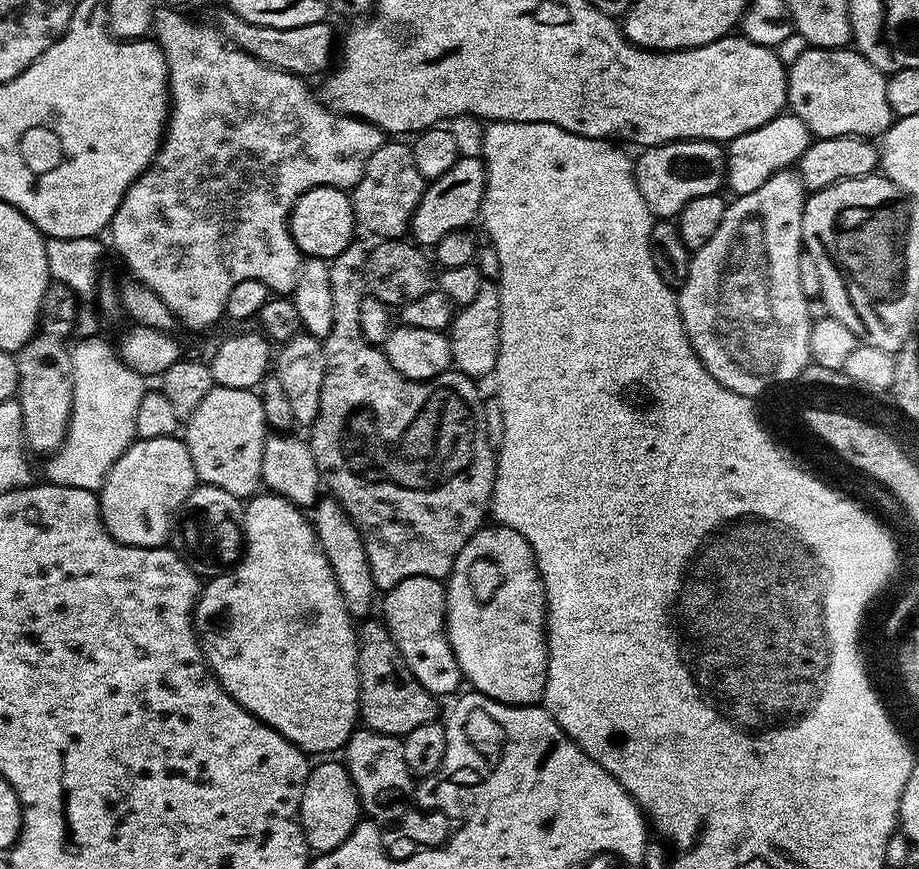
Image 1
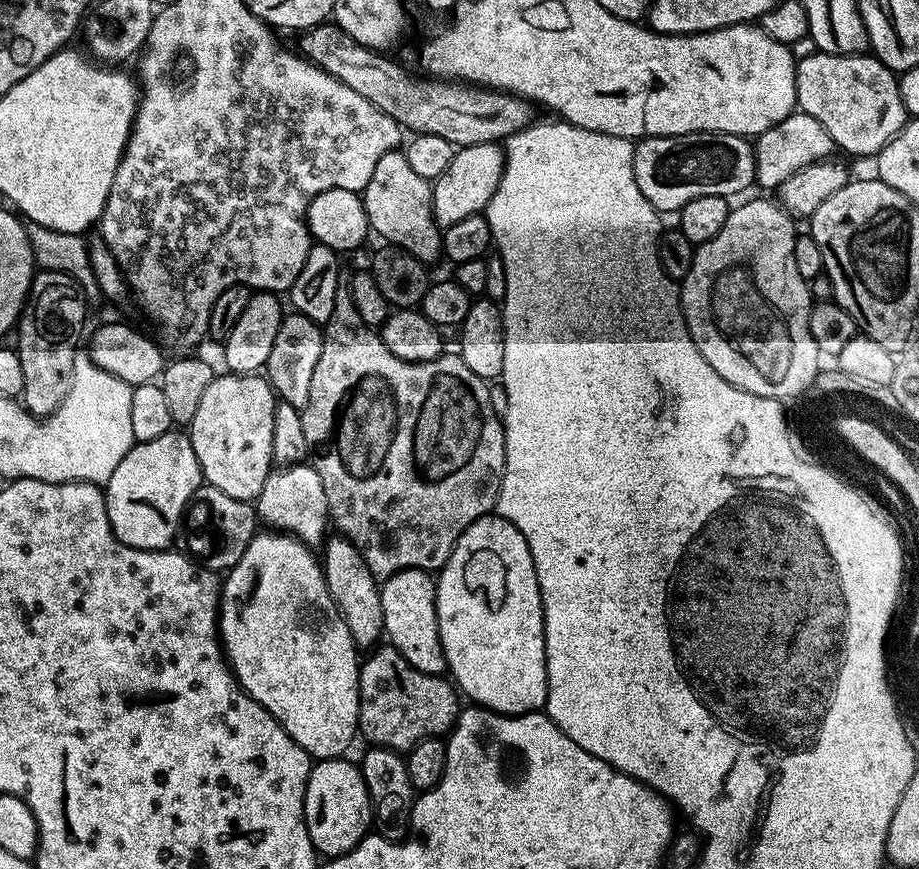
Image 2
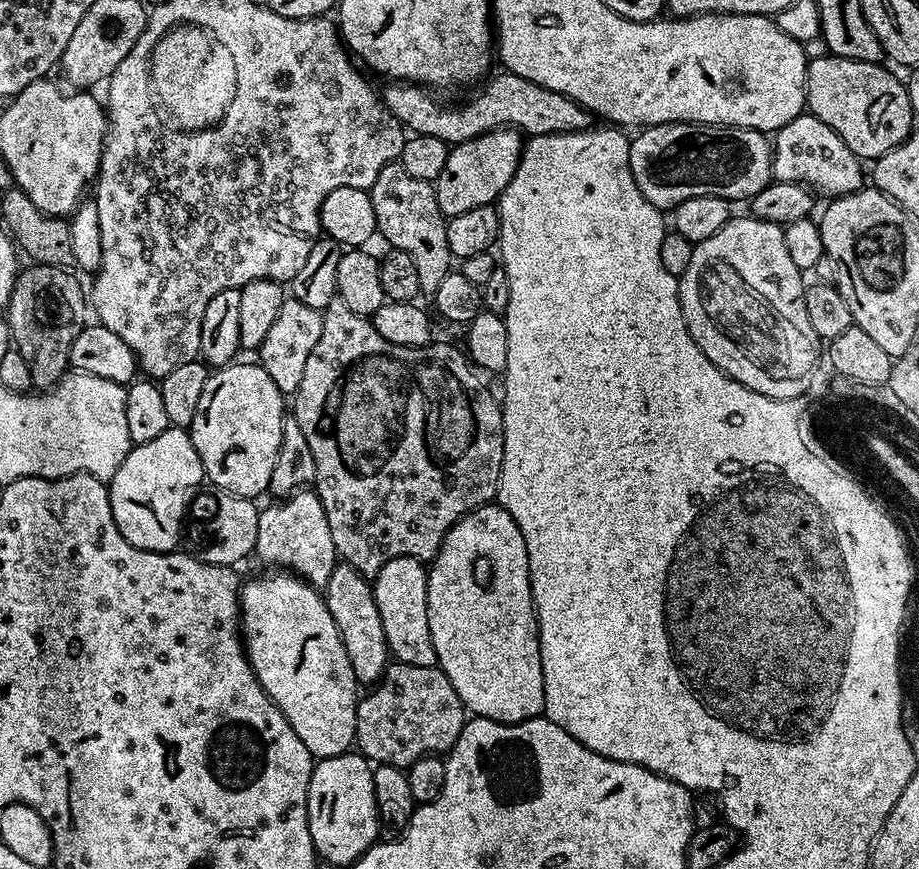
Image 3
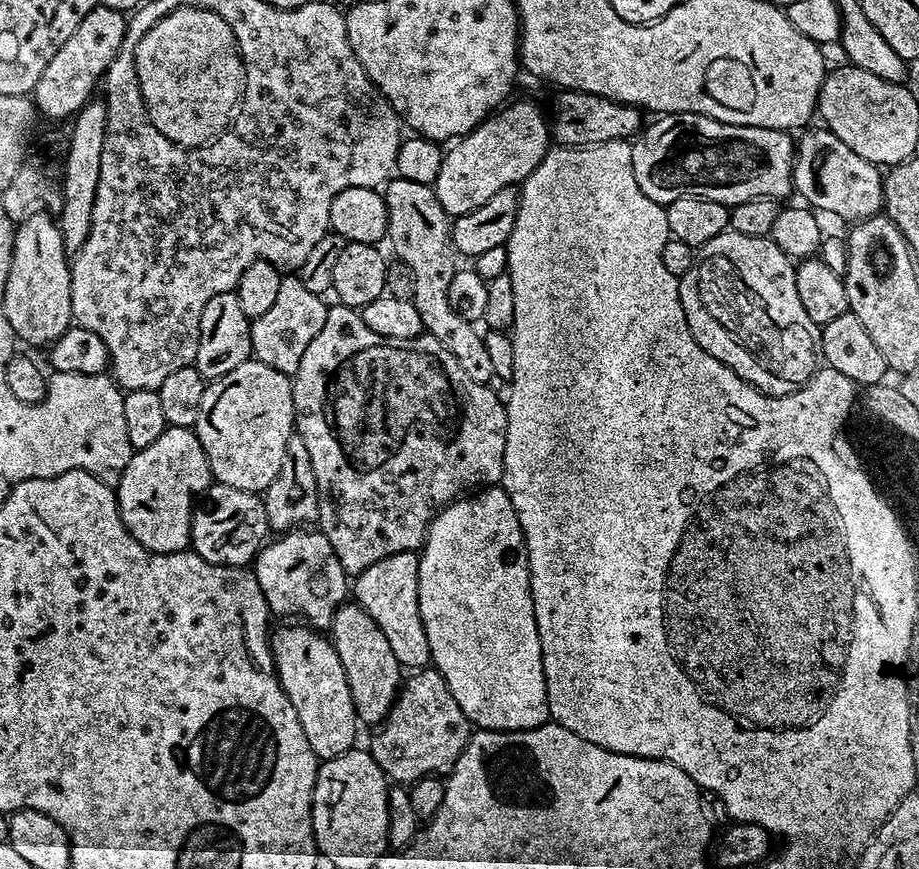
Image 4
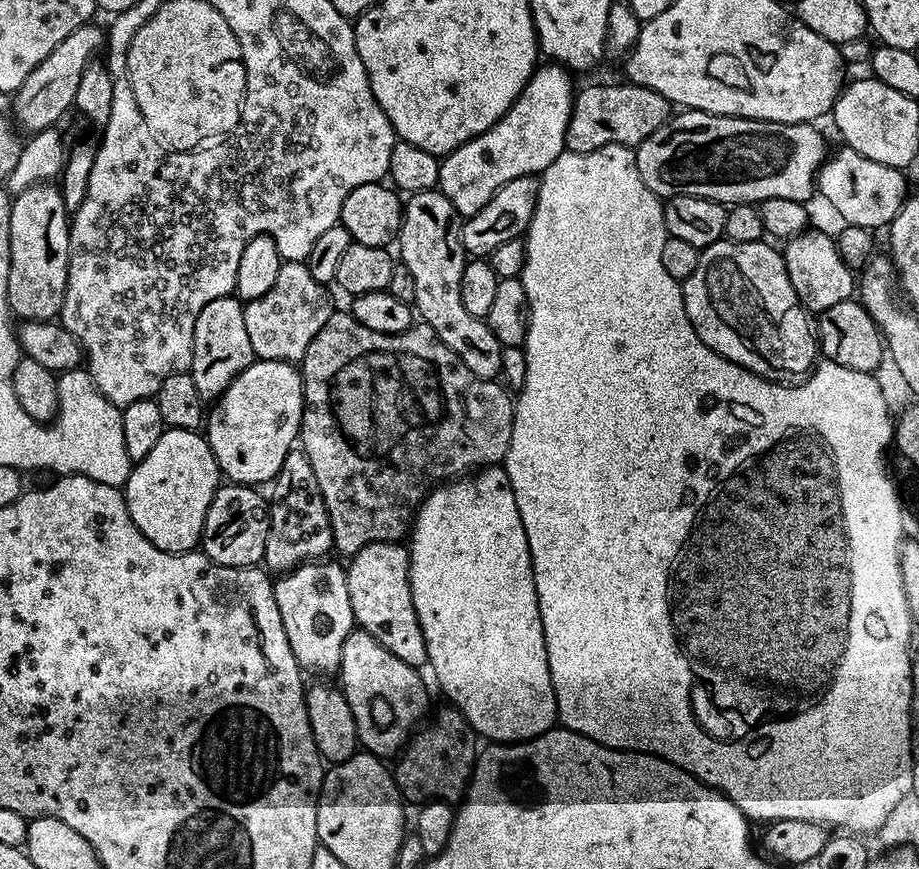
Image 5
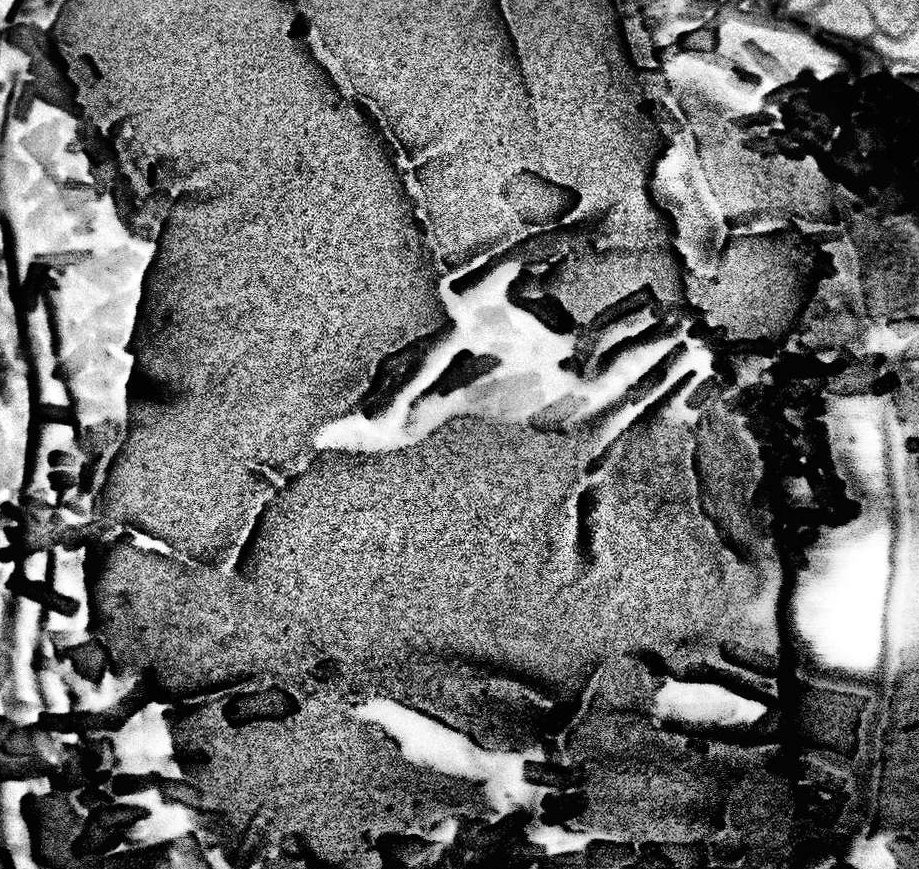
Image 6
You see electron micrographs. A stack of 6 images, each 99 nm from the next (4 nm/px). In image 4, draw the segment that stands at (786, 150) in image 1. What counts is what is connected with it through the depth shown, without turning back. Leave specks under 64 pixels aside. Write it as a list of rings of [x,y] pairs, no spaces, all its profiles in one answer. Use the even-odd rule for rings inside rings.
[[[819,127],[801,131],[800,140],[798,136],[795,141],[792,161],[792,187],[795,195],[800,195],[804,199],[800,200],[817,213],[829,212],[832,216],[841,216],[847,222],[868,220],[877,215],[884,207],[881,169],[866,162],[862,154],[854,154],[854,150],[850,150],[850,146],[846,146],[846,142],[842,142],[842,138],[838,138],[829,128]]]

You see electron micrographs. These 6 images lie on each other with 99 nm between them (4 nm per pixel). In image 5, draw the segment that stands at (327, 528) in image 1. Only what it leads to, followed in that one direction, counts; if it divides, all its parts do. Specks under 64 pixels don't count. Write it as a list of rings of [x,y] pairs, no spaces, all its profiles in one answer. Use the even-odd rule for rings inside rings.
[[[354,630],[344,639],[338,687],[350,706],[350,714],[354,714],[356,739],[363,751],[389,758],[403,749],[410,729],[428,704],[428,692],[420,681],[420,675],[417,669],[402,662],[402,658],[394,658],[394,654],[370,638],[370,634]]]

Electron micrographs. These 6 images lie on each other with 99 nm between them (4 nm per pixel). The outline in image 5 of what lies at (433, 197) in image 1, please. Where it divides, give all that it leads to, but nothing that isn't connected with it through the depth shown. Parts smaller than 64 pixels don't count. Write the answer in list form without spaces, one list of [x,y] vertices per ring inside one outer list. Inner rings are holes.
[[[541,63],[510,110],[506,110],[490,130],[470,138],[470,142],[458,146],[440,160],[438,190],[450,198],[450,206],[454,206],[457,216],[467,218],[478,214],[506,182],[545,172],[550,162],[566,151],[566,126],[570,124],[574,99],[572,79],[573,73],[563,64]]]

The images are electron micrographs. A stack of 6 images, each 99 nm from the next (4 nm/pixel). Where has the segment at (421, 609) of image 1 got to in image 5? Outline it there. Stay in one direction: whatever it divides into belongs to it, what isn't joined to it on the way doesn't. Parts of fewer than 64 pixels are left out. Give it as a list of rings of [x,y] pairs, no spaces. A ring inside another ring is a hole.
[[[387,540],[370,542],[347,561],[350,606],[359,631],[370,634],[394,658],[402,658],[411,668],[420,670],[428,663],[426,642],[412,601],[408,581],[408,549],[403,543]]]

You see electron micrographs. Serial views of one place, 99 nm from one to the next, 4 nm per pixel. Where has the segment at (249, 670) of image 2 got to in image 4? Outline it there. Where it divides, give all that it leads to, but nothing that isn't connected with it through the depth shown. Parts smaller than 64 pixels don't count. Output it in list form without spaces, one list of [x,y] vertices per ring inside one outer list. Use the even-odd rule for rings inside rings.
[[[288,622],[285,628],[271,633],[272,657],[280,684],[286,690],[290,703],[302,722],[306,742],[321,761],[333,760],[343,752],[353,751],[358,721],[354,702],[350,698],[350,682],[342,670],[342,658],[327,635],[300,622]]]

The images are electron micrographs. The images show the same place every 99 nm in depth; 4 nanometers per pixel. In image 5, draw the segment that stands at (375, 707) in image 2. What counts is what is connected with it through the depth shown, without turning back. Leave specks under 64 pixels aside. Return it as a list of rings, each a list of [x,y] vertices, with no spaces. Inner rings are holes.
[[[454,706],[440,708],[425,728],[417,727],[409,735],[394,764],[396,789],[405,801],[427,802],[446,800],[456,802],[463,797],[472,775],[472,765],[478,755],[477,733],[468,725],[468,720]]]

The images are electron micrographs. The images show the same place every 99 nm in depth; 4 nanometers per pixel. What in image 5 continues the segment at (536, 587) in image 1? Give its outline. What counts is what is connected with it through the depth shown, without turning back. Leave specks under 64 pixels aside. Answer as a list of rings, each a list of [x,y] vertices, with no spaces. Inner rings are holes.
[[[489,466],[441,483],[424,497],[416,510],[416,519],[410,529],[408,549],[408,581],[412,587],[414,610],[422,626],[428,655],[427,667],[432,668],[440,688],[449,696],[451,703],[468,720],[473,732],[488,742],[519,742],[533,740],[544,732],[549,732],[557,723],[556,695],[550,678],[550,666],[546,658],[546,642],[542,630],[542,618],[538,610],[538,594],[532,577],[532,559],[526,542],[526,530],[518,514],[518,502],[514,502],[514,490],[510,486],[508,473],[500,466]]]

